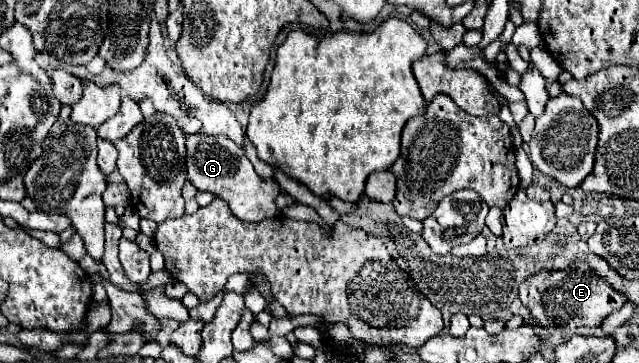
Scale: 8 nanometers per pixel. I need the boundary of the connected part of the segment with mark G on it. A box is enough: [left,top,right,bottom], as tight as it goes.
[188,135,280,221]

